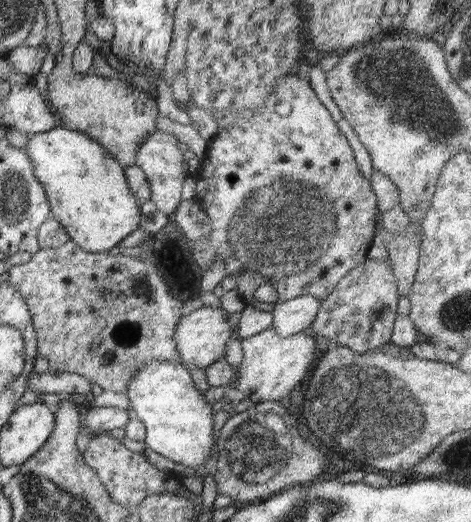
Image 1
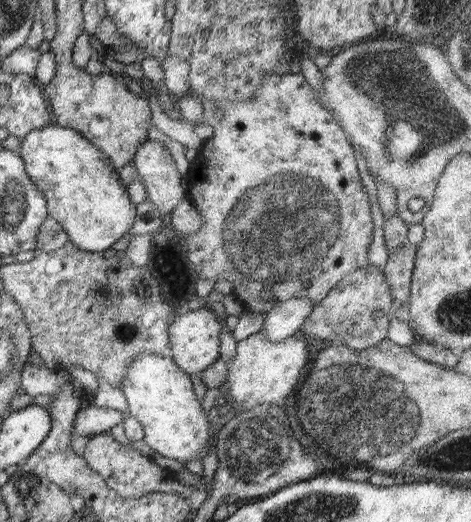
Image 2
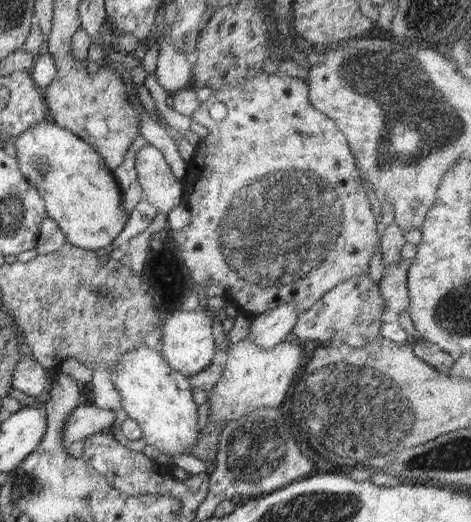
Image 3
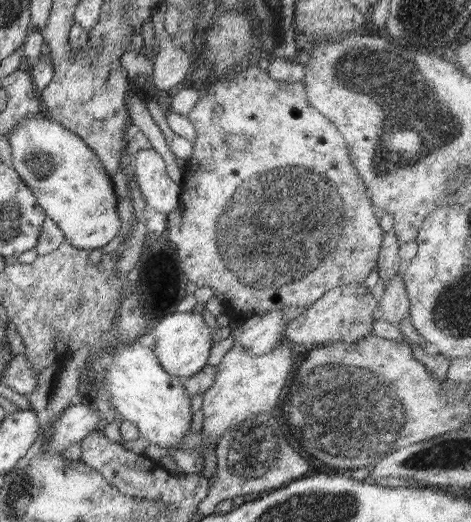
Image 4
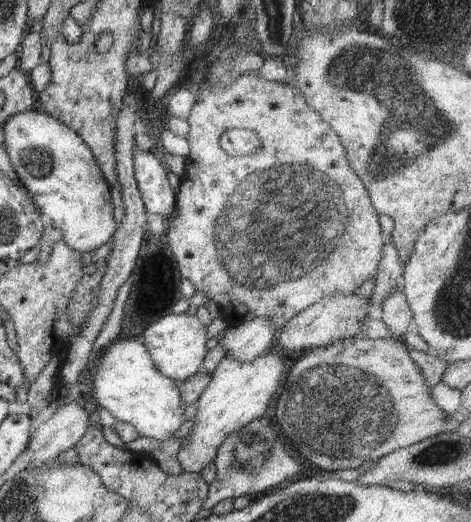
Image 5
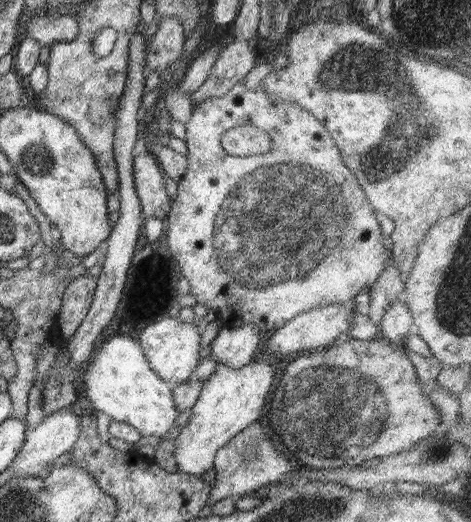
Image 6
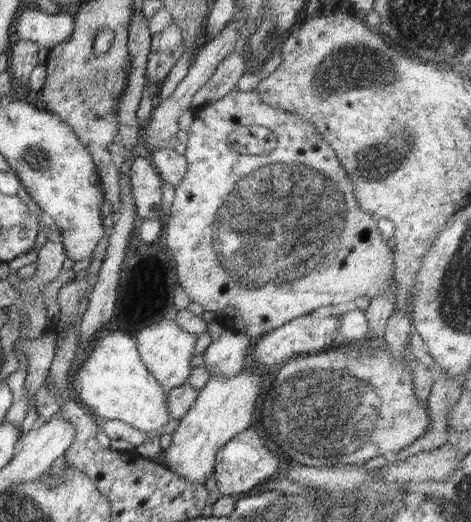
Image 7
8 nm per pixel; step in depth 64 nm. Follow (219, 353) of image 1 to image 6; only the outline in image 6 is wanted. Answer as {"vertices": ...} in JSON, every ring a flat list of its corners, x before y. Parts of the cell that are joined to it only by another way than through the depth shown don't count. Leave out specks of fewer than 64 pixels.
{"vertices":[[162,317,162,320,144,326,140,332,140,345,148,365,158,373,172,388,178,383,183,383,194,374,196,366,200,363,200,350,202,350,203,328,198,328,194,323,186,323,180,317]]}

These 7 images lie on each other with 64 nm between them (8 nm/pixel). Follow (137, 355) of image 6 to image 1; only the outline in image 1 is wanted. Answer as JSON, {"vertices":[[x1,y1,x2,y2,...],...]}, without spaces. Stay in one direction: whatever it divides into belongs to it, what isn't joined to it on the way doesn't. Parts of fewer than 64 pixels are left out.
{"vertices":[[150,360,140,370,136,370,132,380,128,382,126,395,132,405,132,415,145,424,146,447,188,468,205,466,212,456,212,446,216,438,214,435,215,414,212,405,204,401,205,393,196,389,188,368,174,360]]}

